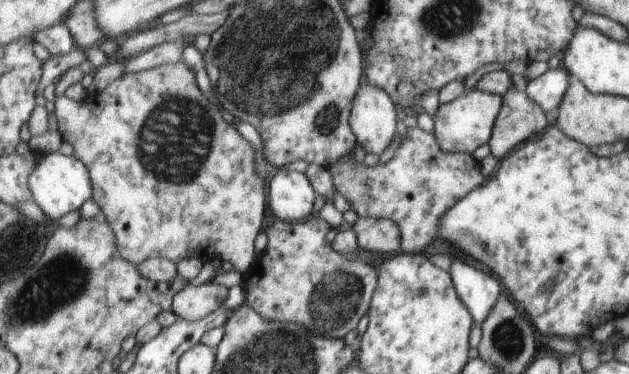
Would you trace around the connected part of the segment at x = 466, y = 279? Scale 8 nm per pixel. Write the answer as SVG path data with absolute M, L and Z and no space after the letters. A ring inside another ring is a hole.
M453 259L449 271L454 276L462 302L469 308L476 323L481 324L501 293L499 281L461 259Z

